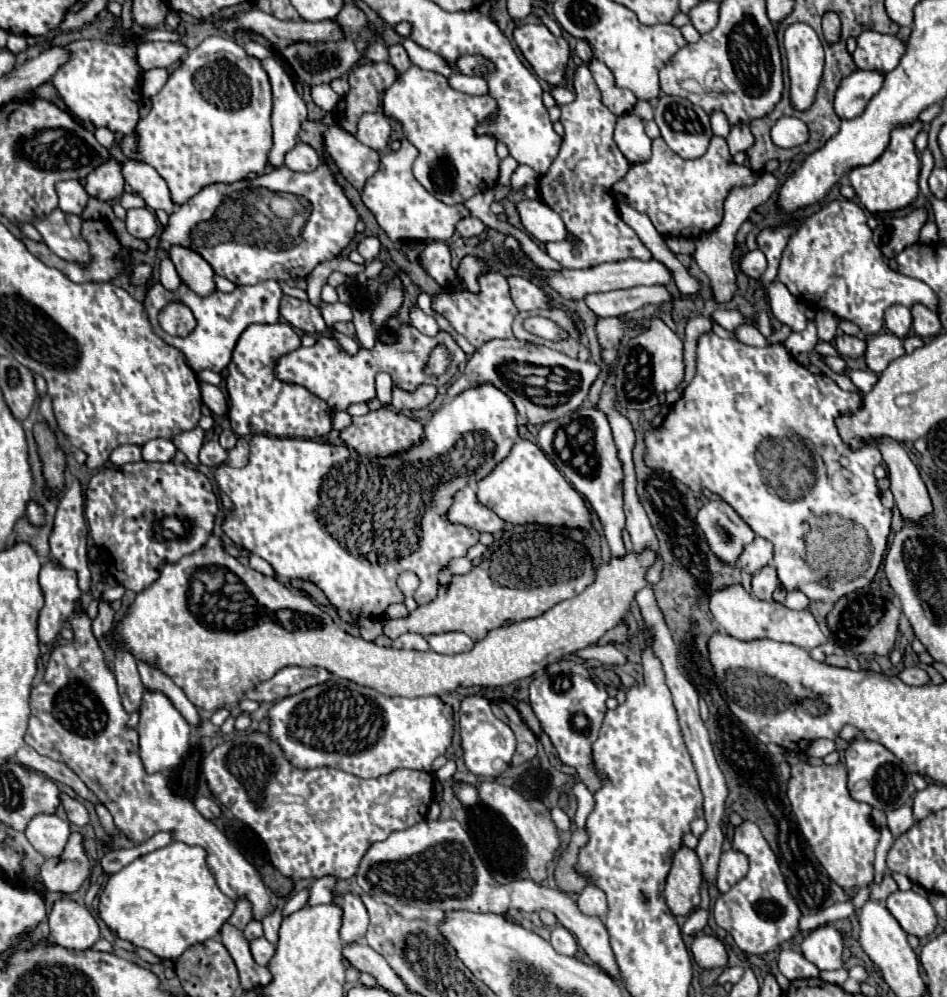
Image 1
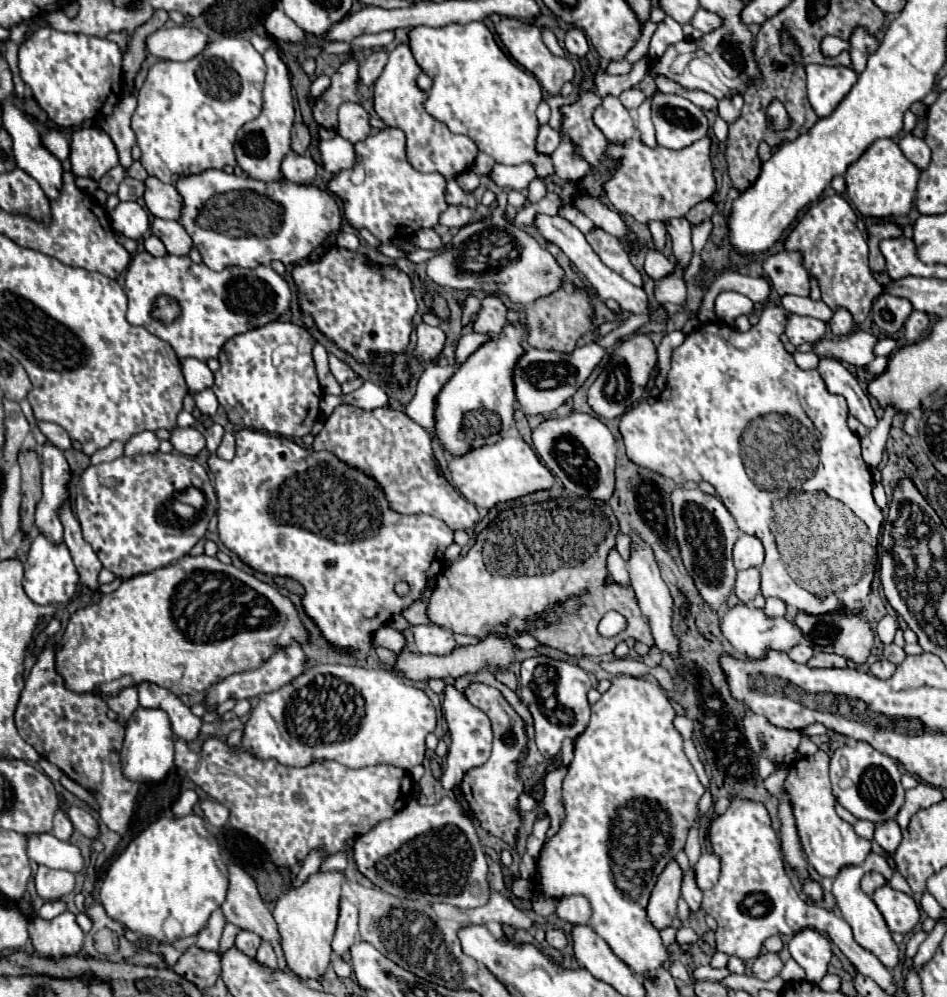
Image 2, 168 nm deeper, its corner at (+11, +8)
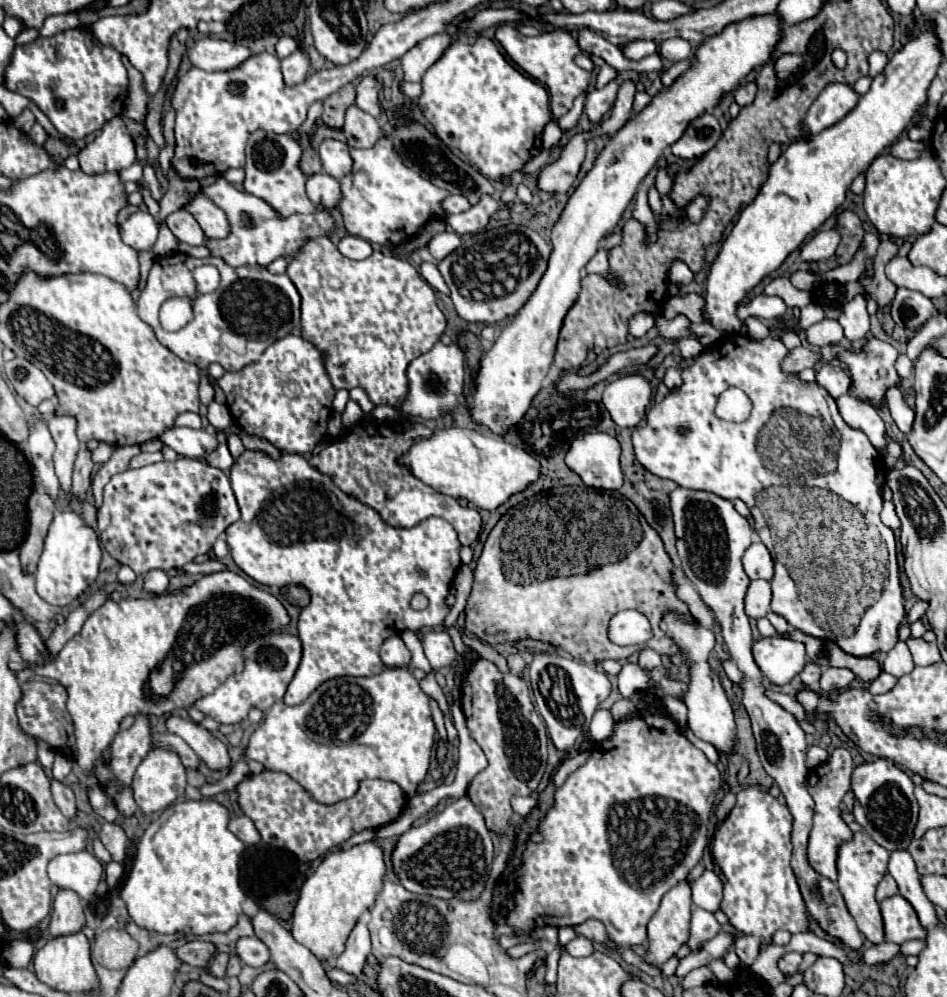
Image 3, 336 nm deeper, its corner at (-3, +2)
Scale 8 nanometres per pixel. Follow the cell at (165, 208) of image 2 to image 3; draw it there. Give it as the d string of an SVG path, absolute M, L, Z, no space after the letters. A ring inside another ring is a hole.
M197 194L197 198L193 198L191 204L185 206L195 220L199 222L199 226L203 228L207 238L227 238L231 234L231 226L227 222L227 214L215 206L215 202L211 202L205 194Z

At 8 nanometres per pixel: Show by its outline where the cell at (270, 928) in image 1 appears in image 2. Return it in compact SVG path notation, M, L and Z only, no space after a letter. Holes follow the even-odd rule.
M263 940L261 942L261 946L259 946L259 952L257 952L257 956L255 956L261 964L267 964L267 966L271 966L271 968L275 968L277 966L277 956L275 956L275 952L273 952L273 948L269 948L269 942L267 940Z

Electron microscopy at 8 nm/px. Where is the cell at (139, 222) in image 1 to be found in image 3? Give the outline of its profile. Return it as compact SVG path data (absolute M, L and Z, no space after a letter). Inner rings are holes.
M137 212L121 224L121 240L133 250L151 250L159 234L157 220L149 212Z

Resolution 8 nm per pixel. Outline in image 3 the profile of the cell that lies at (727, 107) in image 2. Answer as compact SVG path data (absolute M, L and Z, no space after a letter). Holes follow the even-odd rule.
M755 82L741 84L741 86L735 90L735 102L737 102L739 106L749 106L749 104L755 100L755 94L757 94L757 84L755 84Z

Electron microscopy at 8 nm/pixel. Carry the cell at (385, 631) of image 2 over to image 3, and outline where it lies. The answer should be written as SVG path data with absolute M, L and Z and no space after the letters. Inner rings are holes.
M399 634L389 636L383 646L381 646L381 660L385 666L389 668L401 668L401 666L409 666L411 662L411 652L407 650L407 646L403 644Z

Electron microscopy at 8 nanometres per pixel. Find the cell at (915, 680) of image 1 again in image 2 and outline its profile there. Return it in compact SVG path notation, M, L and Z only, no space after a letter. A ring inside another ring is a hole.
M877 660L869 668L869 672L875 674L875 676L879 676L879 678L889 678L889 676L893 676L895 670L897 670L897 666L893 662L889 662L889 660Z

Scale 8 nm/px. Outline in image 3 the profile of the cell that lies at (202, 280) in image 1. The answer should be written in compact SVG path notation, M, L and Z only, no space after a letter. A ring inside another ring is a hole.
M179 208L177 212L169 214L167 226L175 234L175 238L181 242L187 242L191 246L201 246L205 242L205 234L201 226L195 222L195 218L185 208Z

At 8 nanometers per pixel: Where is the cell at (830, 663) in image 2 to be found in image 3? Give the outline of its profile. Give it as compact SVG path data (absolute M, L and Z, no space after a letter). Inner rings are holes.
M825 666L821 670L821 690L831 692L831 690L845 690L853 682L855 674L847 668L831 668Z

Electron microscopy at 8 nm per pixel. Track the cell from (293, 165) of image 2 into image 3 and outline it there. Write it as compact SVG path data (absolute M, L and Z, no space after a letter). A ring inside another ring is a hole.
M321 172L321 174L313 174L307 178L307 196L311 202L315 202L317 208L333 210L339 206L341 188L335 178Z

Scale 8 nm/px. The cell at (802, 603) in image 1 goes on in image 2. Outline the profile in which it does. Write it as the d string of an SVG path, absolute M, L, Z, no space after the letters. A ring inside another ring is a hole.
M767 598L767 604L765 604L765 614L767 616L783 616L785 610L787 610L787 604L783 600Z

